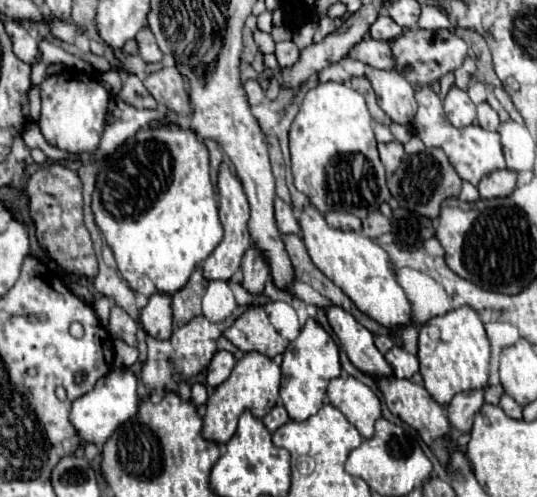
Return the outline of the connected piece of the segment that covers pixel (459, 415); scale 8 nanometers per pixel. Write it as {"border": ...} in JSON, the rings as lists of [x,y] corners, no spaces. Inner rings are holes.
{"border":[[[469,390],[469,392],[461,392],[457,394],[451,402],[449,402],[449,408],[447,408],[447,416],[449,416],[449,422],[451,426],[461,432],[461,434],[467,434],[471,432],[471,426],[473,426],[473,416],[475,412],[483,406],[483,392],[485,390]]]}

